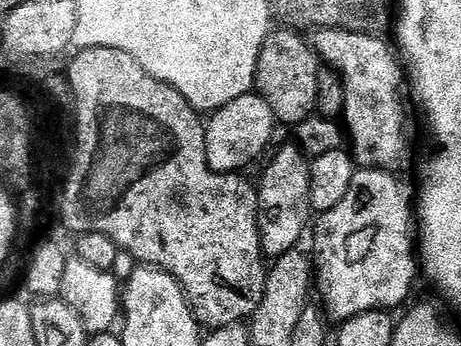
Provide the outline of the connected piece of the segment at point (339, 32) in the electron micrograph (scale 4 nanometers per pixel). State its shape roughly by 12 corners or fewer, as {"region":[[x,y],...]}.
{"region":[[320,29],[312,50],[340,75],[355,166],[408,153],[406,71],[372,33]]}

